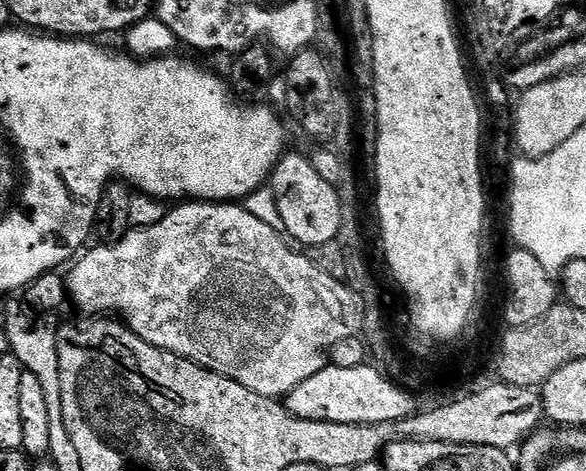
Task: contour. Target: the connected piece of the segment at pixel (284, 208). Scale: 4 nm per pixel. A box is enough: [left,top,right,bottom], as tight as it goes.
[269,154,341,248]

